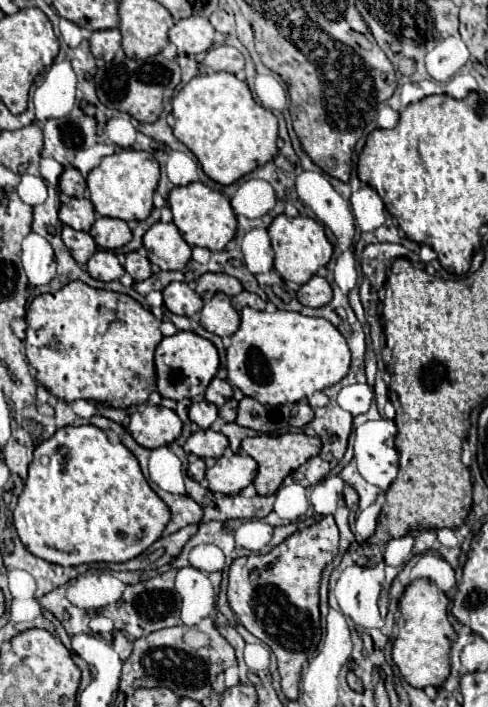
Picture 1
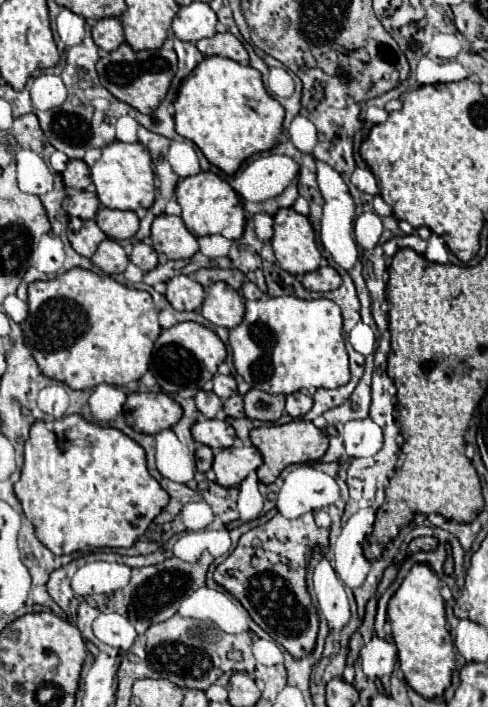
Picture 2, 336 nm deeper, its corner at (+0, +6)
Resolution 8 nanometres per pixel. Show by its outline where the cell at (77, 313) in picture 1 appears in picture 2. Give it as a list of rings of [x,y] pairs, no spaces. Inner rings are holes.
[[[74,267],[56,279],[30,283],[28,305],[30,315],[24,325],[24,341],[46,377],[64,381],[72,389],[94,389],[100,383],[124,387],[138,381],[148,371],[150,353],[160,335],[160,325],[158,311],[146,291],[130,289],[110,275],[98,275],[94,271]]]

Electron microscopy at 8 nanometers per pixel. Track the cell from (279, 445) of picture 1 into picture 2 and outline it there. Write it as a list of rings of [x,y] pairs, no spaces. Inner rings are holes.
[[[294,419],[284,425],[270,425],[270,427],[258,427],[250,431],[252,445],[262,453],[262,467],[258,469],[258,479],[262,483],[274,483],[282,469],[286,469],[292,463],[304,463],[310,459],[320,459],[328,449],[328,437],[324,431],[316,429],[312,421]]]

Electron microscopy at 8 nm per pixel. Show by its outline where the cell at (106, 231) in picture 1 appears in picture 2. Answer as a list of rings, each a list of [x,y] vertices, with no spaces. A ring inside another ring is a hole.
[[[104,207],[96,213],[96,223],[110,239],[128,239],[138,231],[138,215],[134,211]]]

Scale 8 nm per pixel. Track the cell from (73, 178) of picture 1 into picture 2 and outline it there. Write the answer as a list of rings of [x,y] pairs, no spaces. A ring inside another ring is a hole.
[[[72,159],[72,161],[68,161],[68,167],[62,173],[62,179],[64,179],[66,187],[88,189],[90,183],[92,183],[90,181],[90,167],[80,159]]]

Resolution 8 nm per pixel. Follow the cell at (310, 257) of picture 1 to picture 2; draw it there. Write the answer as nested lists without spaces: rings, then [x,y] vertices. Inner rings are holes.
[[[290,207],[280,209],[274,215],[272,247],[276,253],[276,263],[292,275],[316,271],[322,259],[316,245],[316,233],[308,217],[296,213]]]

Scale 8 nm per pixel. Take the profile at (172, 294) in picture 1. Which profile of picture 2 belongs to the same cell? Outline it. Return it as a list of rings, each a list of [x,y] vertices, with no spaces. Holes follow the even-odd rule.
[[[176,275],[166,285],[166,299],[176,311],[198,311],[204,303],[204,287],[188,275]]]

